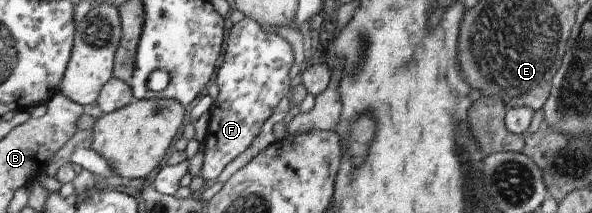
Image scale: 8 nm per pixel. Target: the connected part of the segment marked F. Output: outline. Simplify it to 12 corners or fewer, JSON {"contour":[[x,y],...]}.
{"contour":[[243,17],[214,77],[200,177],[214,182],[290,92],[292,47]]}

